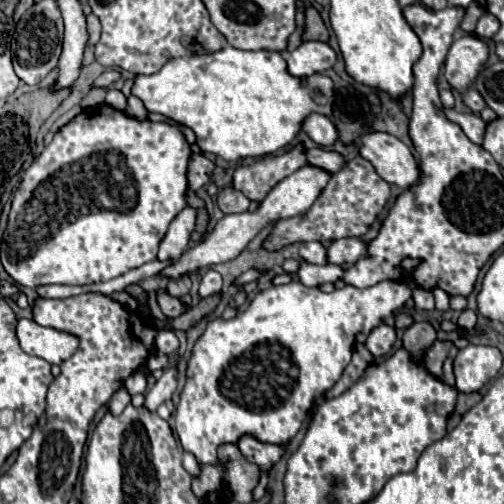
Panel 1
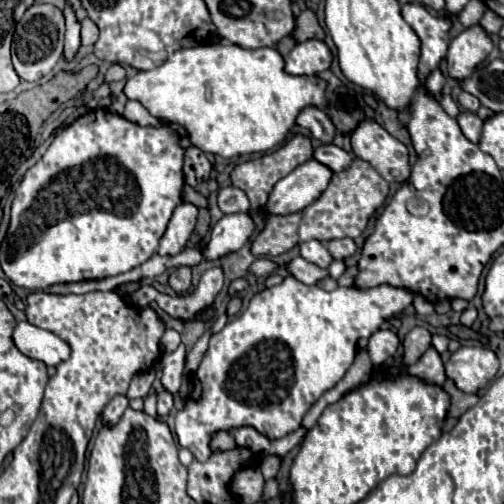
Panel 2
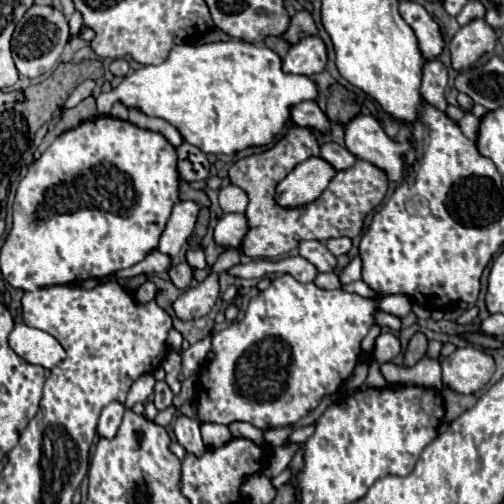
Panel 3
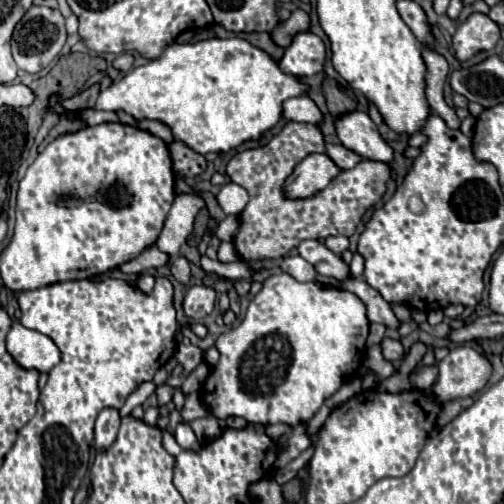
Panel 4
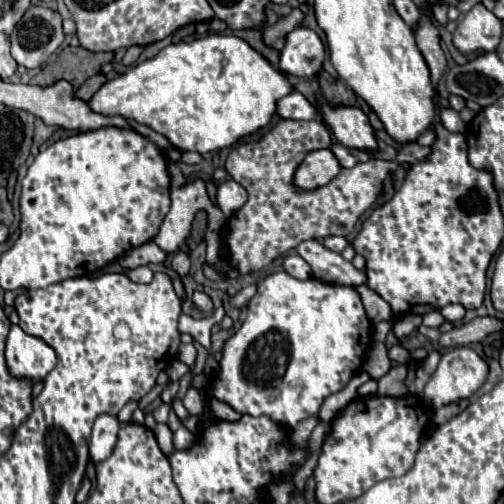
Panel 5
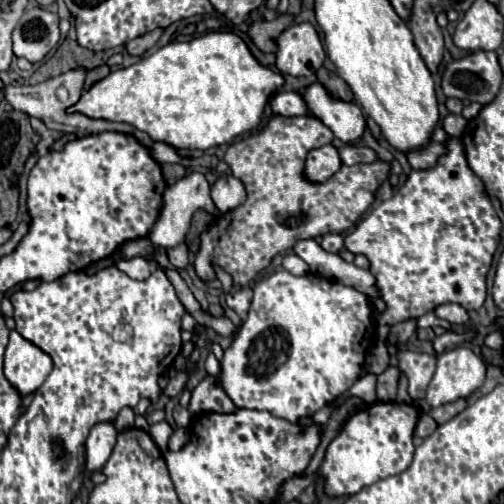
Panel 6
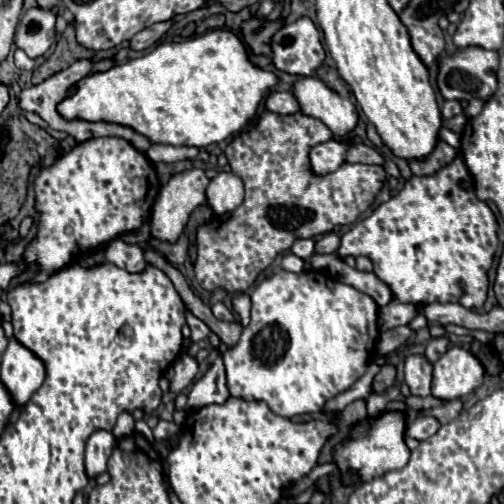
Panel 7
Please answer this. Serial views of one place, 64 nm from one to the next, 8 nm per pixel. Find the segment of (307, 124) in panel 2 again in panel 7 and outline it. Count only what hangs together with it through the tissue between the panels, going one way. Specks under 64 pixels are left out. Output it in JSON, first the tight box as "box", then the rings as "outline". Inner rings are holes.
{"box":[266,92,298,114],"outline":[[[270,92],[266,98],[266,108],[276,114],[292,114],[298,112],[298,102],[290,92]]]}

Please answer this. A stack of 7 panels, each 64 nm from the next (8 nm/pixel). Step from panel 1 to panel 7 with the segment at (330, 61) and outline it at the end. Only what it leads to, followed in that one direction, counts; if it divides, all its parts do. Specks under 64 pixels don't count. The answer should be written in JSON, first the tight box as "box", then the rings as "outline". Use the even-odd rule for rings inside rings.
{"box":[272,18,324,76],"outline":[[[310,18],[284,24],[272,36],[272,62],[278,70],[294,76],[310,76],[324,62],[320,32]]]}

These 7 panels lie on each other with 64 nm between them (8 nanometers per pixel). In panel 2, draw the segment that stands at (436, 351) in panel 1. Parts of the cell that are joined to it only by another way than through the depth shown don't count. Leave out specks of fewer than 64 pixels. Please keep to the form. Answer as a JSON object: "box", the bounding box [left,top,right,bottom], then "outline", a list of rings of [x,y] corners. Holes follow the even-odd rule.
{"box":[404,348,446,386],"outline":[[[428,348],[422,356],[422,362],[418,362],[414,366],[408,366],[404,374],[408,374],[408,376],[412,374],[414,378],[420,378],[428,384],[438,384],[438,386],[442,386],[444,380],[446,380],[440,354],[434,348]]]}

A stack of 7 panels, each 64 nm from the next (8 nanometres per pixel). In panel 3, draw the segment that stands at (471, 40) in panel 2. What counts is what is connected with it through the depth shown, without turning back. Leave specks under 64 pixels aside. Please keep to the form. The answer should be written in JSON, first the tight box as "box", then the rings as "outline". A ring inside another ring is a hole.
{"box":[450,18,496,70],"outline":[[[476,18],[462,26],[450,42],[452,66],[456,70],[472,66],[482,54],[488,54],[496,46],[496,30],[482,18]]]}

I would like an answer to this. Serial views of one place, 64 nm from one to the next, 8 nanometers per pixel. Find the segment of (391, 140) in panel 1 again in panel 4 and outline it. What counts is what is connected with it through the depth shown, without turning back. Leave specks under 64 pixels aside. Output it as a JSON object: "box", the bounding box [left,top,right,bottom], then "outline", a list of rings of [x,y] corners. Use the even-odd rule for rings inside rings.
{"box":[336,112,392,162],"outline":[[[346,112],[336,118],[336,134],[340,142],[370,160],[392,162],[392,148],[382,140],[376,124],[364,112]]]}

